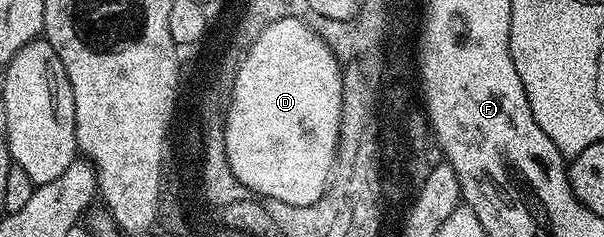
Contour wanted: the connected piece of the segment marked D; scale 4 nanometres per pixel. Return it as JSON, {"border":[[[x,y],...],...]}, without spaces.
{"border":[[[292,17],[274,22],[271,28],[266,29],[266,38],[260,40],[256,53],[248,60],[241,59],[239,61],[242,77],[236,88],[235,103],[238,106],[238,111],[228,128],[228,135],[225,137],[226,154],[234,178],[257,197],[284,200],[290,206],[310,206],[314,202],[318,202],[318,198],[322,198],[322,194],[327,190],[328,181],[332,179],[332,173],[336,167],[336,148],[340,145],[340,119],[346,99],[343,92],[343,74],[340,60],[337,59],[336,53],[332,51],[329,41],[324,36],[323,38],[320,37],[306,21],[307,19],[301,19],[301,17]]]}

